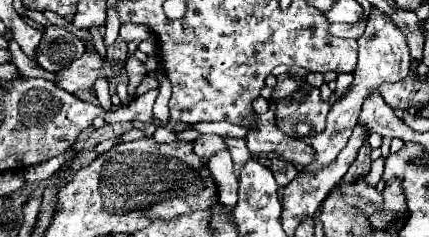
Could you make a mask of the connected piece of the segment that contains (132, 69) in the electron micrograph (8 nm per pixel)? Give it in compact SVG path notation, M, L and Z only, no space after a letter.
M131 55L131 57L127 59L127 63L125 63L125 69L127 69L127 77L129 77L129 95L135 97L135 89L137 89L137 85L139 85L141 79L147 75L145 65L143 65L137 57Z

